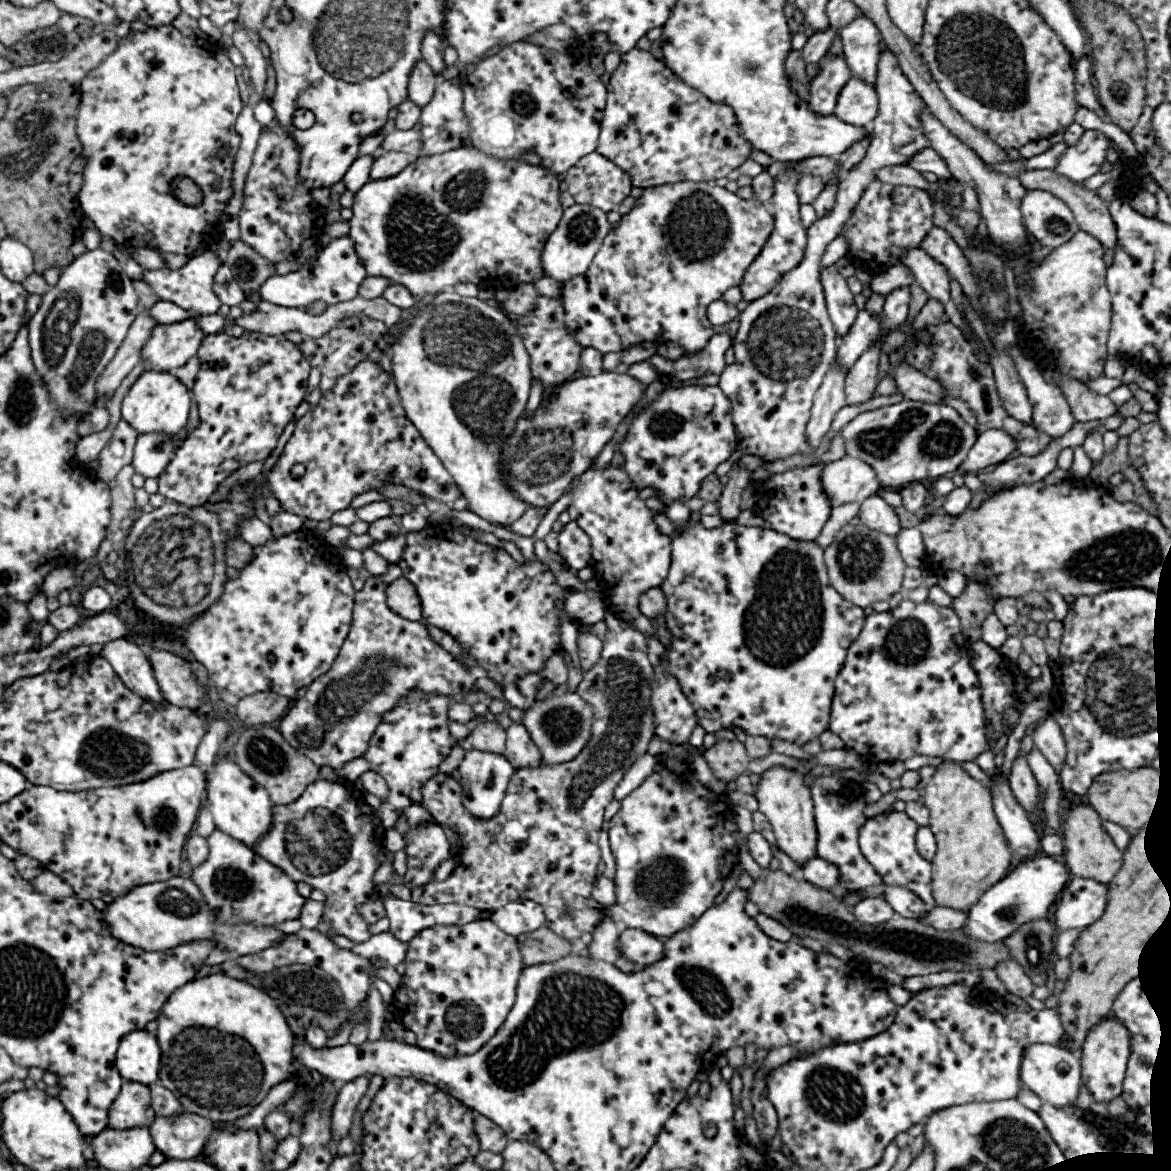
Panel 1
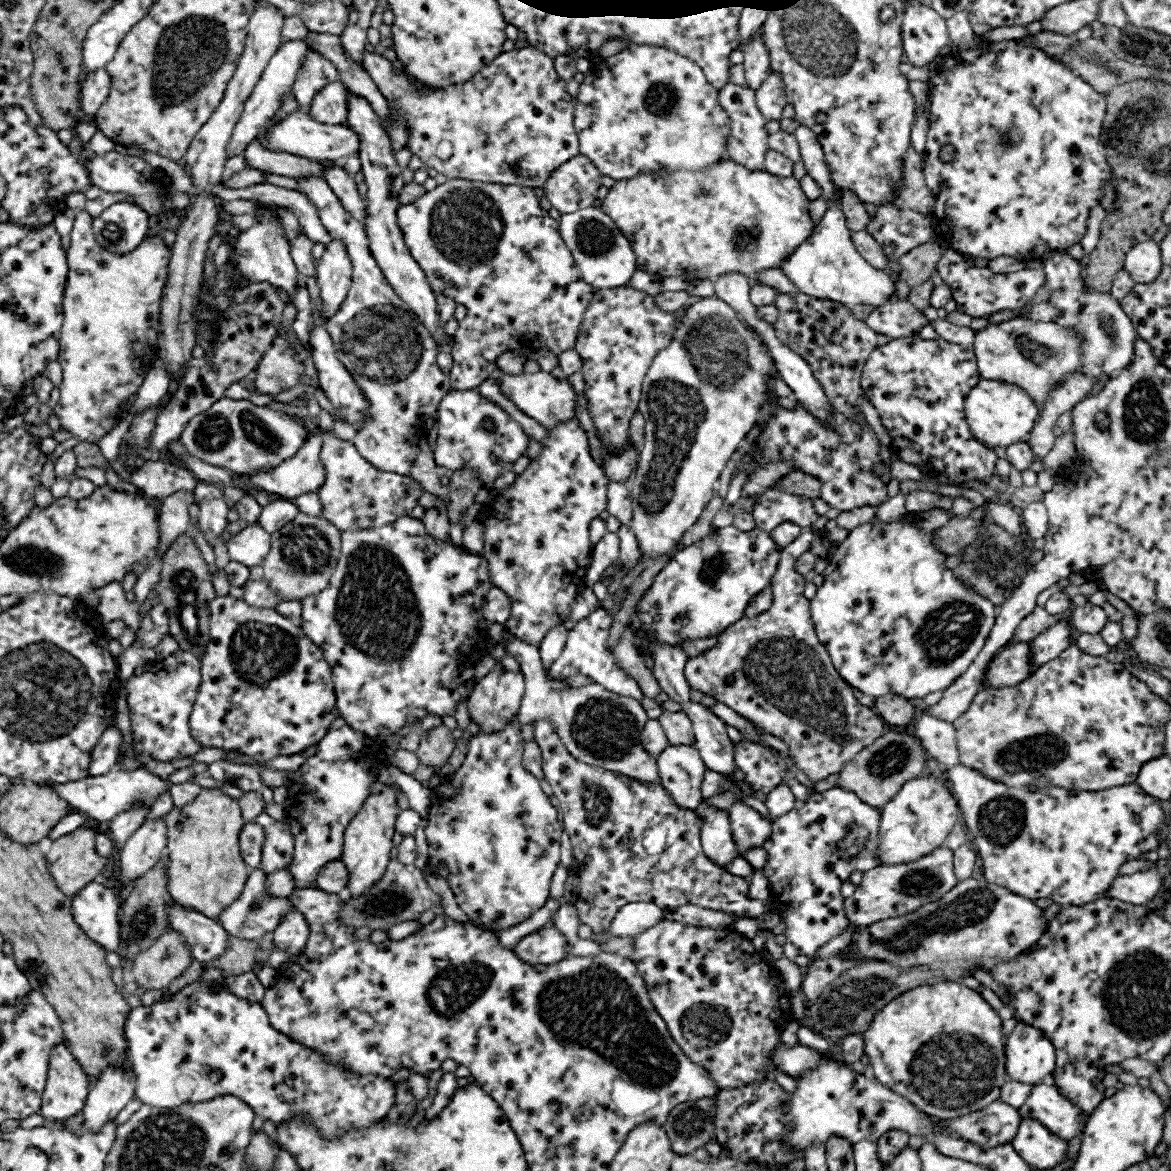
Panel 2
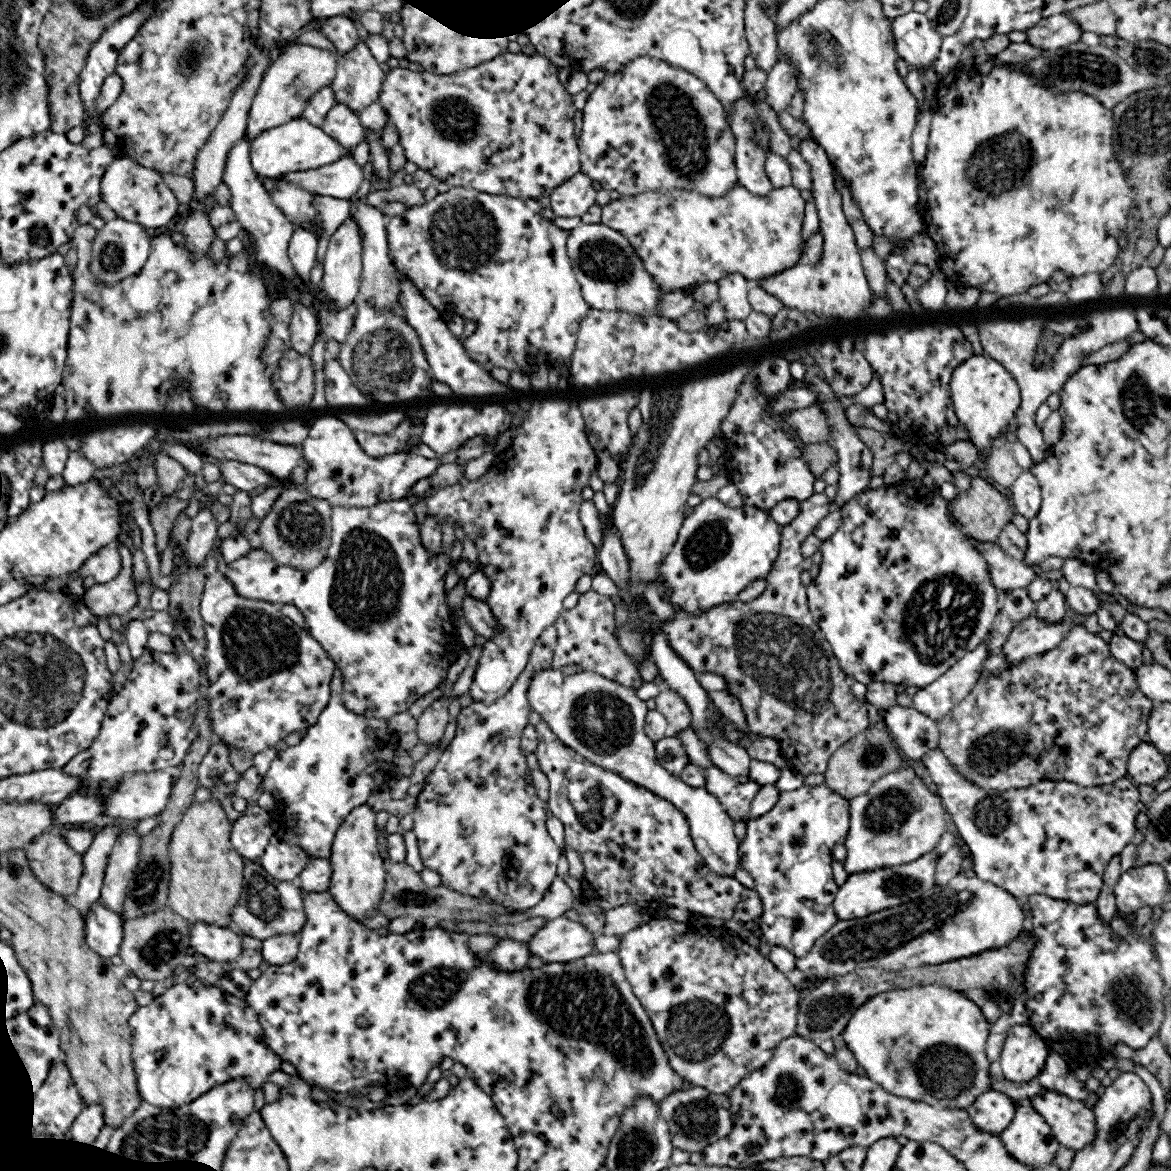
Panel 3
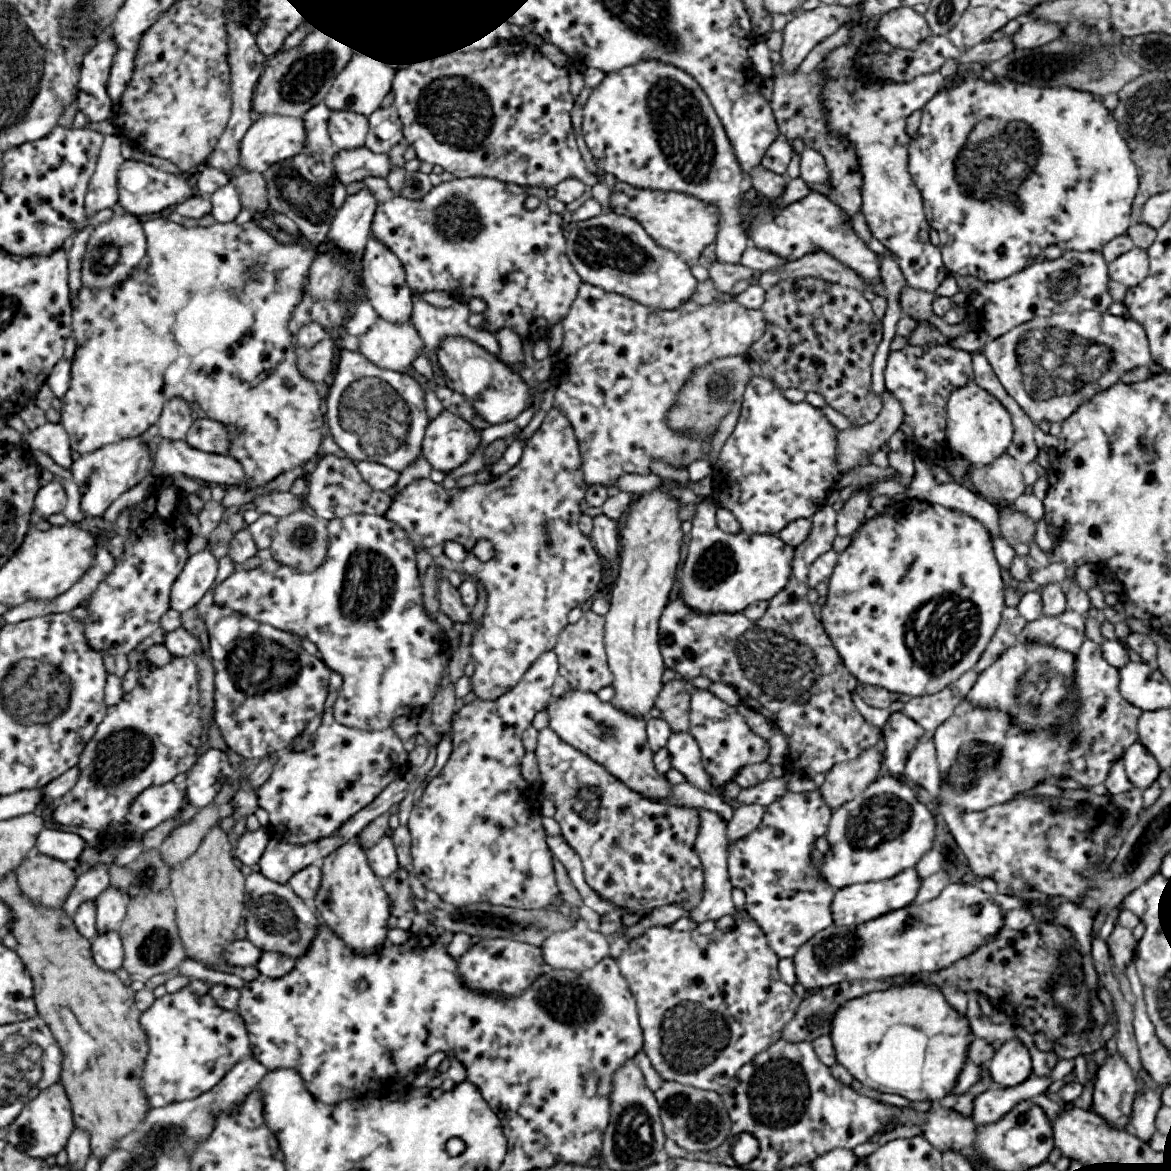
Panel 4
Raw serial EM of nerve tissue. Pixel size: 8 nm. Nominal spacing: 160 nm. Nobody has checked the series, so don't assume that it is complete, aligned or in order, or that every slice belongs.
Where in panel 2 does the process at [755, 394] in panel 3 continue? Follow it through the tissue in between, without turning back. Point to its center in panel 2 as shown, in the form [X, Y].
[773, 506]

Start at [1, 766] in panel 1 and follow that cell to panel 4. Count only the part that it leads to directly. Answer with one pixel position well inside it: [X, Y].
[1141, 770]

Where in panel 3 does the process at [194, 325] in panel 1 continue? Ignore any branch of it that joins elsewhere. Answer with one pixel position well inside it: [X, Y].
[1039, 336]

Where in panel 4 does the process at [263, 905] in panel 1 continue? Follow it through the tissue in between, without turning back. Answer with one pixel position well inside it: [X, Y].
[853, 905]

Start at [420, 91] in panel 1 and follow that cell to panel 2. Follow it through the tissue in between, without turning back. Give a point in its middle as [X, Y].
[756, 65]

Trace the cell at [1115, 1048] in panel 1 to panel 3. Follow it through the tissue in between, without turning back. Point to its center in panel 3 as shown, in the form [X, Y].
[57, 1108]

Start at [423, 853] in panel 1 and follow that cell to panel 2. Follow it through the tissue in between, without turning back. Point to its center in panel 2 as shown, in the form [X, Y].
[748, 829]

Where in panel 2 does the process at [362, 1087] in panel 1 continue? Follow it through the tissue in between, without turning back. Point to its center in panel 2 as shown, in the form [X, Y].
[840, 1165]

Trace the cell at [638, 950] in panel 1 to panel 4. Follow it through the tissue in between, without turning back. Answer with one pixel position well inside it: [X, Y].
[577, 948]

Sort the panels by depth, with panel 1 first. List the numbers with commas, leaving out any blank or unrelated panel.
1, 2, 3, 4

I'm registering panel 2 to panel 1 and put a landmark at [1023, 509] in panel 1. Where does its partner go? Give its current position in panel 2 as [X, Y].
[147, 509]

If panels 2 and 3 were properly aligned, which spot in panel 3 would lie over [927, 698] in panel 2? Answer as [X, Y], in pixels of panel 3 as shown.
[926, 687]

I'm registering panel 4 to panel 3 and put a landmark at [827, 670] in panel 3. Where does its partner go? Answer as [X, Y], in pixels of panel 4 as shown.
[829, 682]

